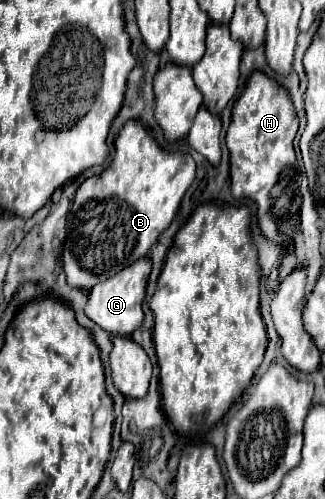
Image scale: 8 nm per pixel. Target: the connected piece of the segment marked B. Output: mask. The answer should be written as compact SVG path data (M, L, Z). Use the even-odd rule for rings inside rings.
M127 121L115 139L115 157L111 165L99 177L89 177L85 179L85 183L81 183L67 215L63 271L69 285L89 291L97 283L129 267L133 261L145 257L149 249L157 243L157 237L171 225L179 203L193 179L195 161L191 159L191 155L163 151L139 121Z

